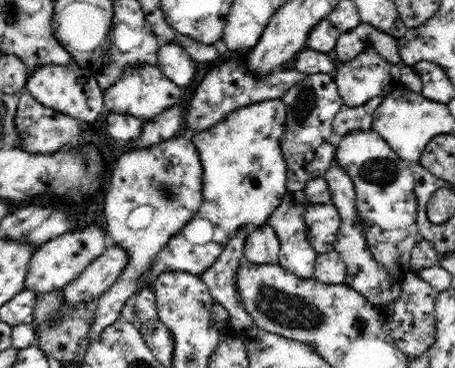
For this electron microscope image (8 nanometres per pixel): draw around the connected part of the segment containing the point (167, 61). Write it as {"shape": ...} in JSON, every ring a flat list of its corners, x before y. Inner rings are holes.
{"shape":[[175,41,160,44,156,61,160,71,180,87,187,86,195,77,197,61]]}

